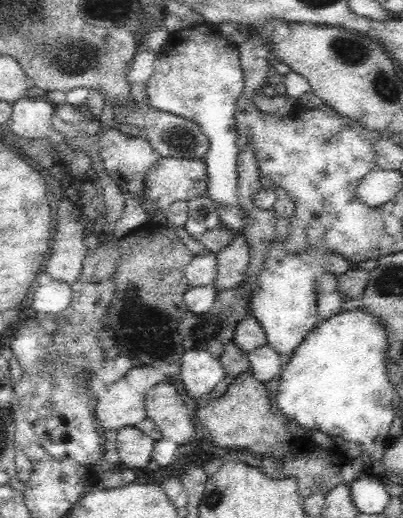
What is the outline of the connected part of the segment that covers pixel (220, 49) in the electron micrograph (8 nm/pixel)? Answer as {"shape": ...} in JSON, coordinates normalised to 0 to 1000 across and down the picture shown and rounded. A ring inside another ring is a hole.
{"shape":[[[529,46],[452,52],[447,58],[422,60],[385,112],[380,129],[377,147],[362,158],[367,205],[484,236],[501,249],[519,270],[519,288],[504,305],[519,346],[511,378],[541,400],[588,400],[593,384],[586,313],[593,290],[586,270],[596,259],[583,237],[583,216],[608,158],[586,85],[566,79]]]}

